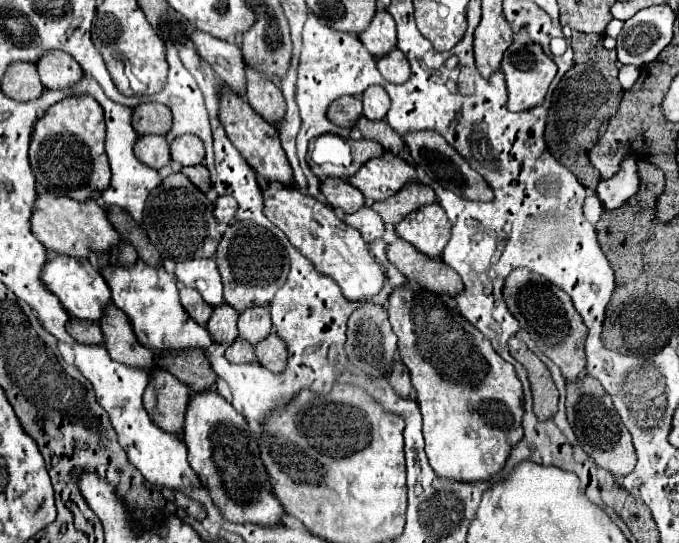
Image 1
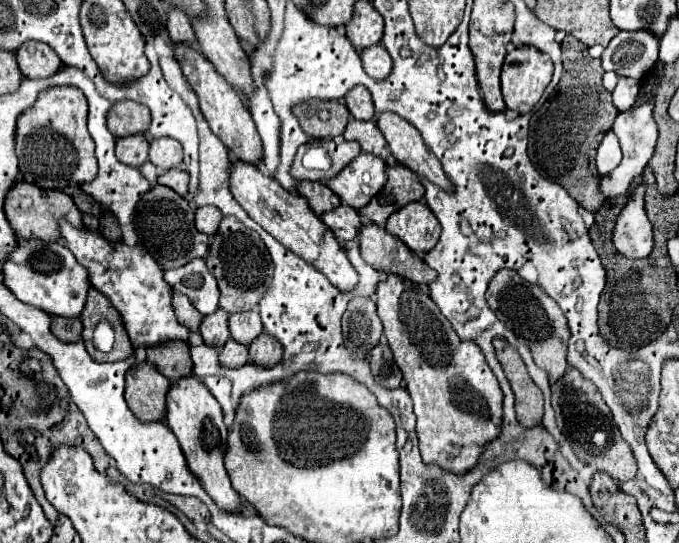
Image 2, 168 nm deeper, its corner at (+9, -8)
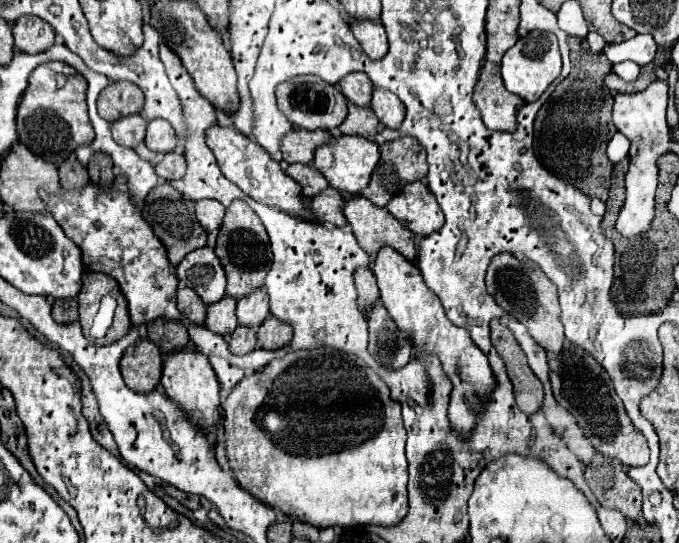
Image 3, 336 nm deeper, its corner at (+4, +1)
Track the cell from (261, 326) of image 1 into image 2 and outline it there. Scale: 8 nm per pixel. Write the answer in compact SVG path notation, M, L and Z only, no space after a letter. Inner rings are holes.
M251 309L251 311L233 313L229 317L229 331L231 331L231 337L235 341L245 343L245 345L251 345L251 341L263 333L259 311L257 309Z

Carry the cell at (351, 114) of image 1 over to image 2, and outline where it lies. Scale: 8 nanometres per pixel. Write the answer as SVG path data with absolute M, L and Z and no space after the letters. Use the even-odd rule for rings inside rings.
M311 99L297 103L293 115L299 119L301 129L313 139L333 139L345 131L349 121L349 111L341 101Z

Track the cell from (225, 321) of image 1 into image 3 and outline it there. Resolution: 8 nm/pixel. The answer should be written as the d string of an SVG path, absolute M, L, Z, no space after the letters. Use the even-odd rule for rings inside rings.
M224 296L220 302L208 306L208 316L206 316L204 326L208 330L228 338L236 330L236 326L238 326L234 310L236 310L236 300L230 298L230 296Z

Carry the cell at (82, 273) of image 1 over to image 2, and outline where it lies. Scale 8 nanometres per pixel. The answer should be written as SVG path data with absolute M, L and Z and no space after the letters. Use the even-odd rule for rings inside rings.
M17 239L15 249L1 265L3 283L11 293L33 307L43 309L49 315L79 317L87 299L89 279L87 271L77 263L73 253L61 243L41 243L41 239Z

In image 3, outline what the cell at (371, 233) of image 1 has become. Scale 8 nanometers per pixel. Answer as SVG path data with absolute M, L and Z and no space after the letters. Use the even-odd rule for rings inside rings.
M328 188L310 200L310 208L314 210L316 218L322 224L338 226L338 228L348 226L344 218L344 206L346 206L346 196L334 188Z

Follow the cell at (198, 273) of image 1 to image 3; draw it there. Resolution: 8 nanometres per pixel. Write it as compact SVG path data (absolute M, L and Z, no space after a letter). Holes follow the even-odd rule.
M204 246L190 252L178 266L176 266L178 280L196 290L196 294L206 302L214 304L224 298L226 294L226 274L216 258L214 250Z

